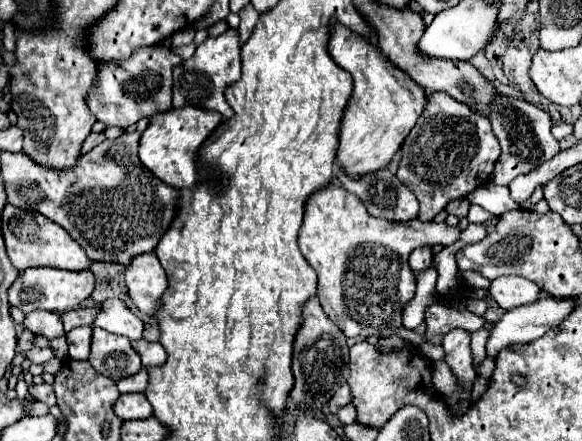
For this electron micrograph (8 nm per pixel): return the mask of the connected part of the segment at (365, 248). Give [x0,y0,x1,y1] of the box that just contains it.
[298,184,460,338]

